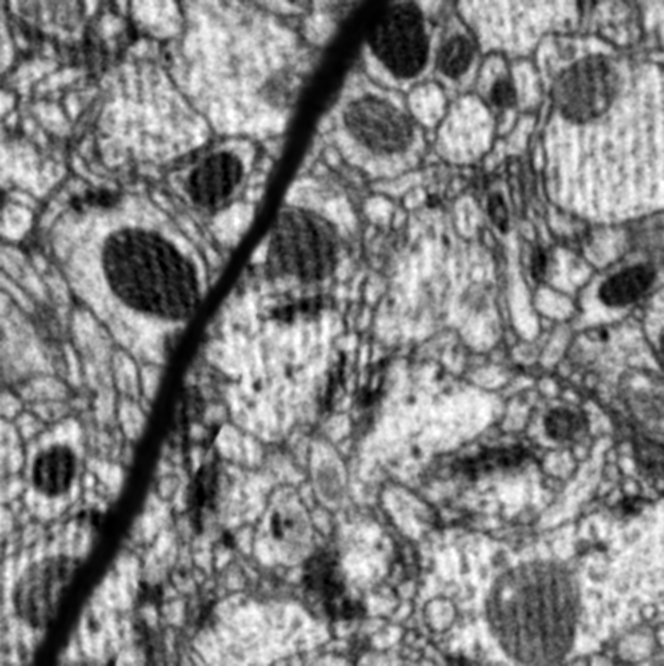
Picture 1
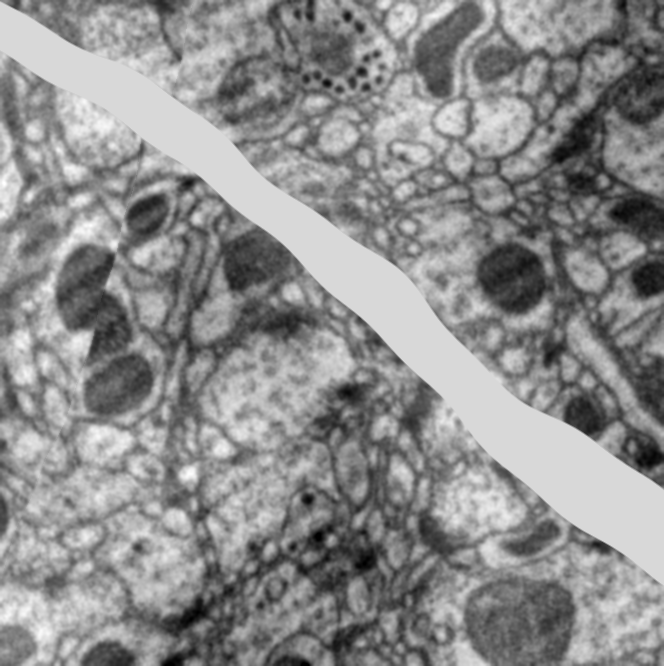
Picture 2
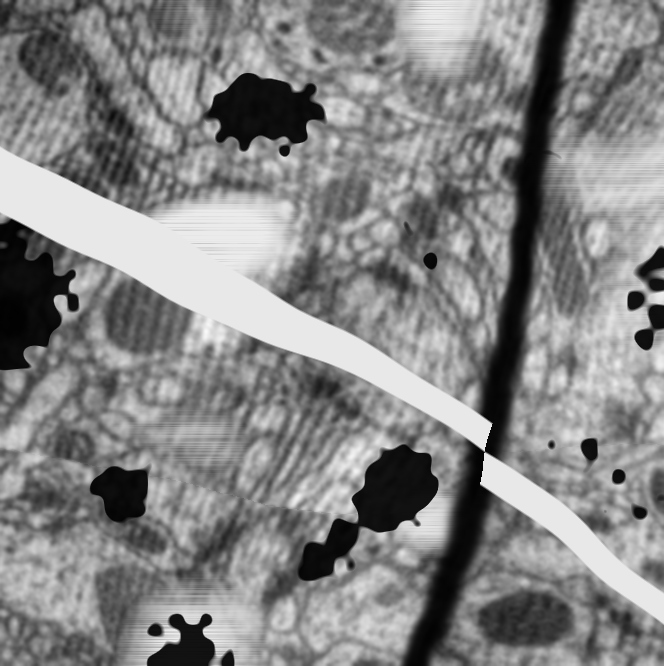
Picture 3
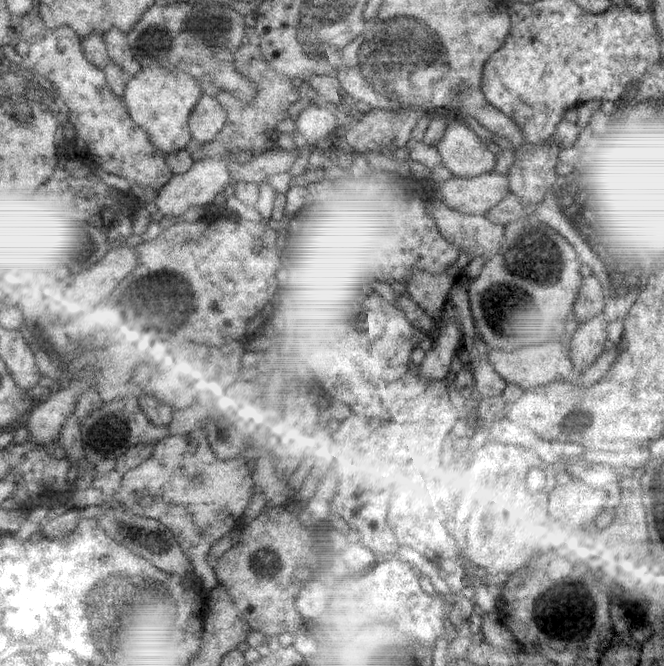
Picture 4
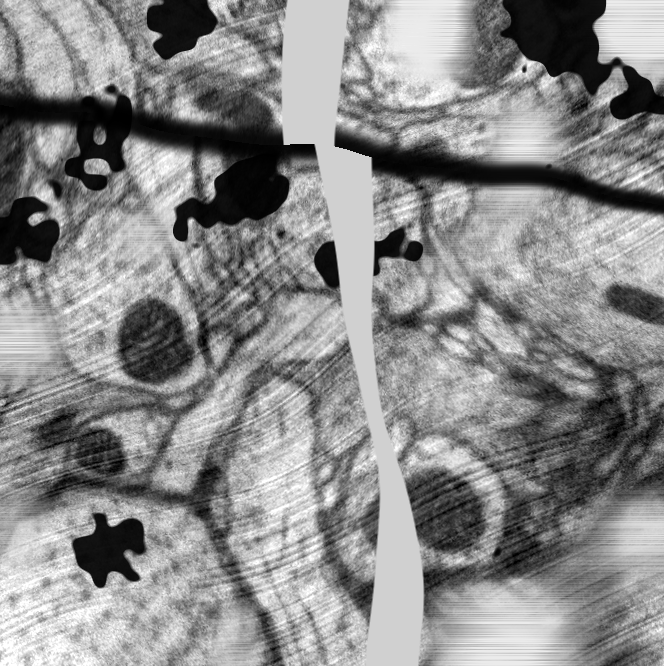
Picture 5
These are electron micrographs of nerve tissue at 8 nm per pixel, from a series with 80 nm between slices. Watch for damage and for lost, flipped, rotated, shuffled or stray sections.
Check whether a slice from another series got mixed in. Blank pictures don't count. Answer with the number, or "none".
5

